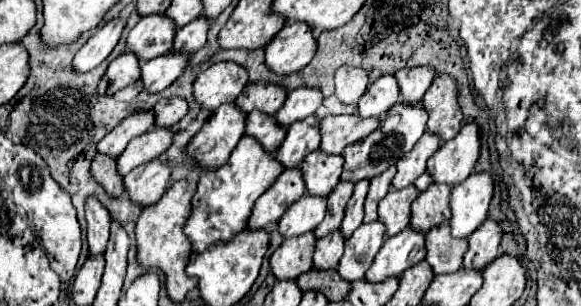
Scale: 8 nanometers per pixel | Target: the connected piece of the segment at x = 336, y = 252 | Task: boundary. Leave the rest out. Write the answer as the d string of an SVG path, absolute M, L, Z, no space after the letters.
M331 231L329 235L317 239L315 255L313 255L313 267L315 269L335 269L339 265L339 259L343 255L343 235L341 231Z

